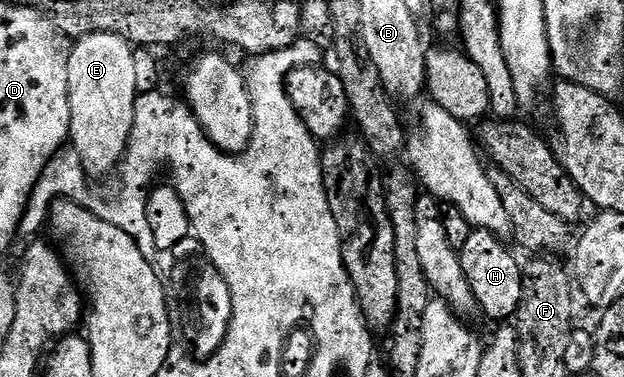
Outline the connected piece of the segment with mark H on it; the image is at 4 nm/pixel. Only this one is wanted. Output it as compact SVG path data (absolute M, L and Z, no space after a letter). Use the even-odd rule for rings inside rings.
M475 228L466 243L459 249L462 271L474 290L480 311L483 315L496 320L494 321L496 323L515 316L522 295L521 262L516 261L513 253L503 243L505 242L499 236L488 230Z

